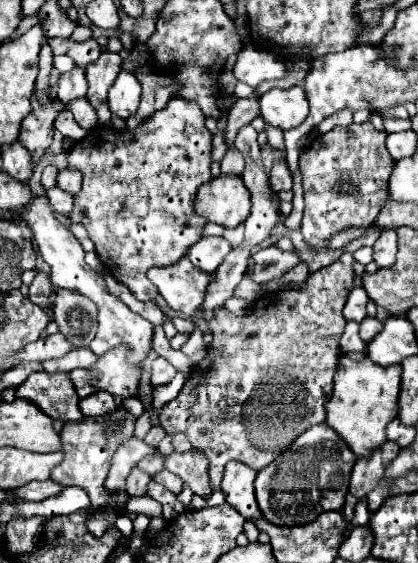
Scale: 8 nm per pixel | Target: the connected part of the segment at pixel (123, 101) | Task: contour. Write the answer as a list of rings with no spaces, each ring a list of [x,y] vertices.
[[[121,70],[115,84],[109,88],[107,104],[111,114],[127,120],[127,116],[131,116],[131,112],[135,112],[135,108],[139,106],[139,96],[141,96],[139,80],[135,80],[131,72]]]

